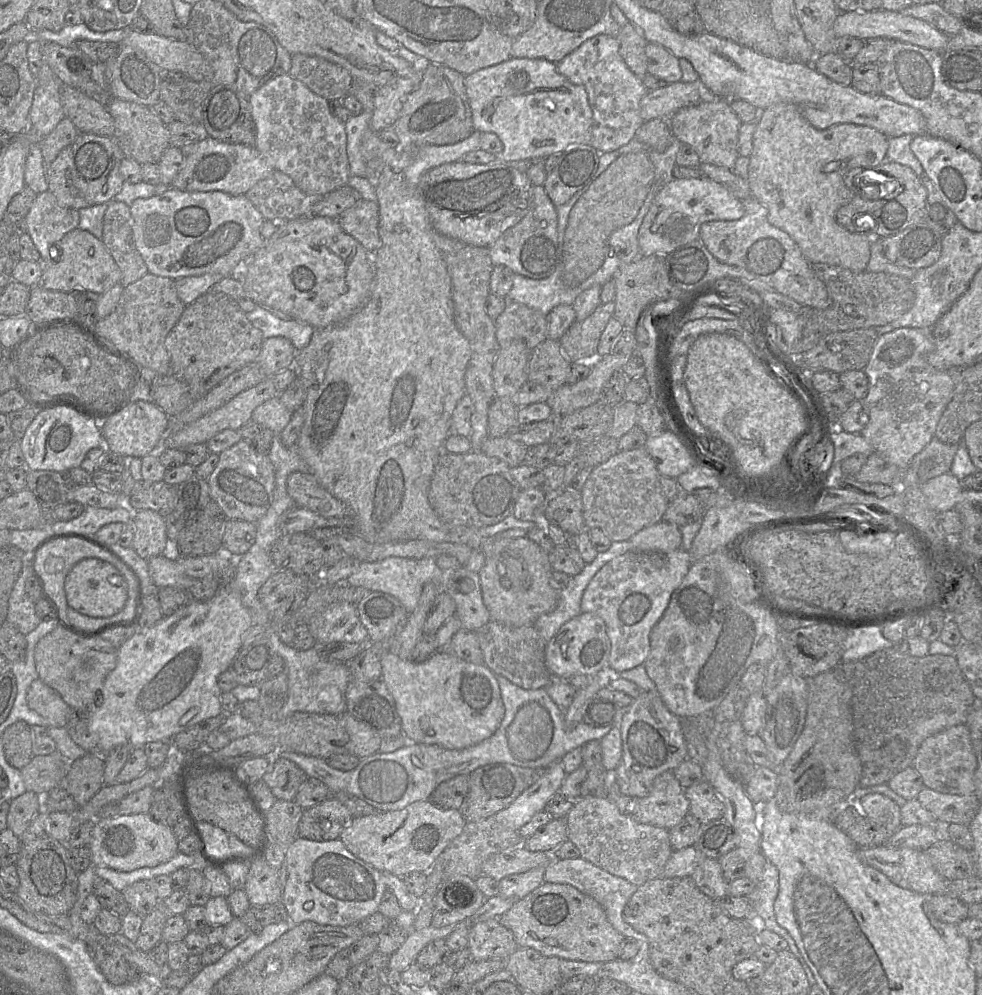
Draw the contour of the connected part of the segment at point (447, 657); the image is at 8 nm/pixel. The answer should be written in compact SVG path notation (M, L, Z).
M446 649L436 651L423 662L403 660L384 652L381 656L382 680L394 698L402 722L402 732L409 743L433 744L446 749L463 749L489 738L501 724L505 708L500 688L492 672L485 664L464 661Z

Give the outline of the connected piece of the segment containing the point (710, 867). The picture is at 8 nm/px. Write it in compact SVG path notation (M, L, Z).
M704 857L691 876L696 886L713 900L729 894L729 882L723 877L719 861Z

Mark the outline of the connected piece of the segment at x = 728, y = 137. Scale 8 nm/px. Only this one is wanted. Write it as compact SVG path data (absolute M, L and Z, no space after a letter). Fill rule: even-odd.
M714 99L701 101L684 107L668 118L670 129L683 145L691 146L698 154L701 163L709 163L733 169L739 157L738 134L742 124L730 108L729 100Z

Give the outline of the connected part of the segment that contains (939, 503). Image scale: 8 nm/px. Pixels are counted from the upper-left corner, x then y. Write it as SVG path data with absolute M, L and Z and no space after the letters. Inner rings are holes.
M949 472L922 484L921 491L934 511L946 512L955 508L964 487L962 481Z

